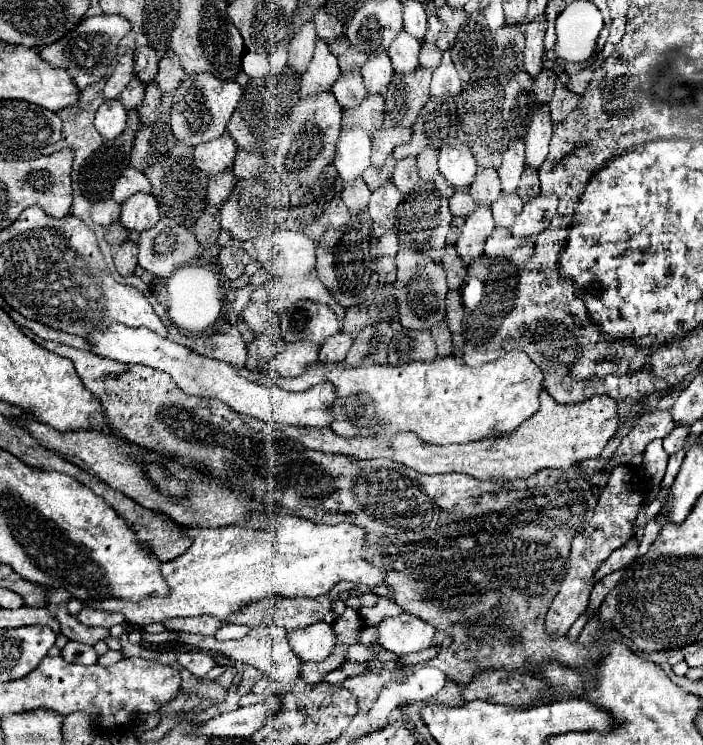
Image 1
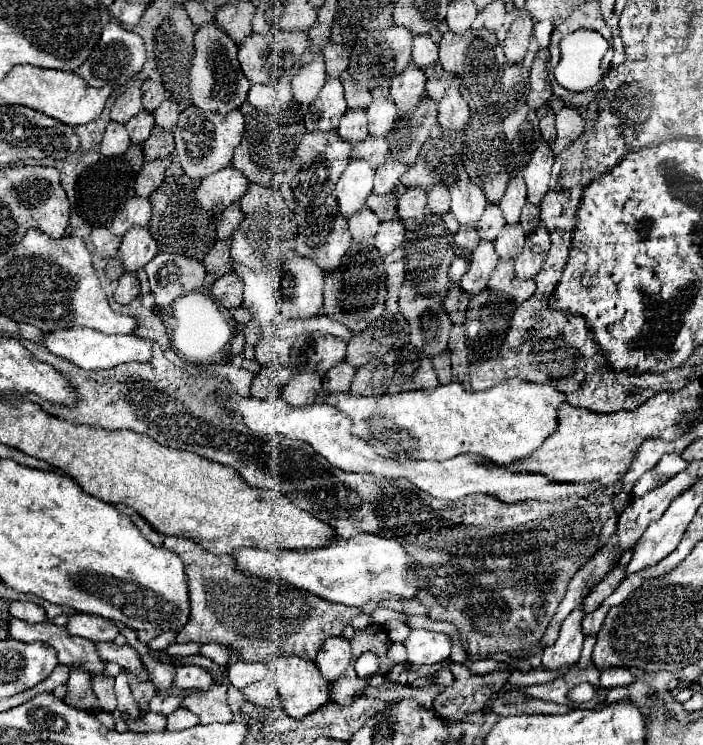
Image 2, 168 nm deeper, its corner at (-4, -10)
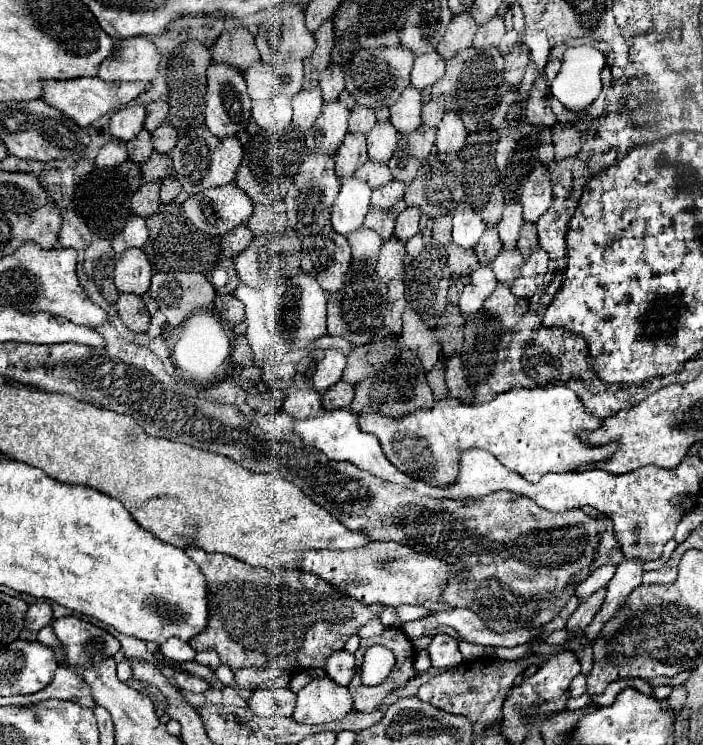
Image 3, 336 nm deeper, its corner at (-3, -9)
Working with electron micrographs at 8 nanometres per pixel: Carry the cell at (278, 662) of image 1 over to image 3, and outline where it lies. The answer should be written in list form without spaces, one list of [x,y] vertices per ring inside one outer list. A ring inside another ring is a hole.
[[[315,676],[297,692],[293,720],[299,724],[323,724],[341,720],[351,710],[353,700],[345,686],[339,686],[329,676]]]

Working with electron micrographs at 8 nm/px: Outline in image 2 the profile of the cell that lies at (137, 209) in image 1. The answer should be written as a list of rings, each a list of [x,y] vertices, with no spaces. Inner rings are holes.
[[[134,227],[122,237],[120,257],[124,271],[128,273],[136,273],[138,269],[142,269],[150,259],[154,259],[156,253],[158,247],[146,227]]]

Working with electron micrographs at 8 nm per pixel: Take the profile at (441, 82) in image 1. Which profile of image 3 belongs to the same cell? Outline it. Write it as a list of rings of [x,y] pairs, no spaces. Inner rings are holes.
[[[447,110],[441,124],[437,126],[437,152],[439,154],[457,154],[467,144],[467,128],[463,120]]]

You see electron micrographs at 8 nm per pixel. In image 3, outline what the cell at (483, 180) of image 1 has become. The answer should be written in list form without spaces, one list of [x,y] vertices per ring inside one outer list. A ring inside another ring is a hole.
[[[487,228],[479,240],[479,244],[475,246],[475,254],[479,258],[481,264],[489,264],[501,250],[501,240],[499,240],[499,232],[497,228]]]

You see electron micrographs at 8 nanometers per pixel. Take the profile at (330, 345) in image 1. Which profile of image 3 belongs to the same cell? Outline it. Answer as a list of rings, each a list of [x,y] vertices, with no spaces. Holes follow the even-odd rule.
[[[339,380],[337,384],[333,384],[331,388],[327,388],[323,392],[323,408],[325,410],[337,410],[337,408],[349,408],[351,400],[353,400],[353,384]]]

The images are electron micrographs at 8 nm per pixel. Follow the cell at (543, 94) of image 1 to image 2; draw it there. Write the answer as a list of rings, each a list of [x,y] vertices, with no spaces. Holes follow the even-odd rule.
[[[544,105],[536,111],[538,121],[540,121],[540,131],[544,141],[548,141],[548,145],[554,145],[556,139],[556,129],[554,129],[554,111],[550,109],[550,105]]]

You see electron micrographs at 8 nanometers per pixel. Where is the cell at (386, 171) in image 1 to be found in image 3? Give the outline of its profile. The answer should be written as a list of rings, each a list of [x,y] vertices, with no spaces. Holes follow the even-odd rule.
[[[371,208],[365,216],[365,226],[377,230],[383,240],[391,238],[393,236],[393,226],[395,226],[395,214],[391,214],[391,210]]]

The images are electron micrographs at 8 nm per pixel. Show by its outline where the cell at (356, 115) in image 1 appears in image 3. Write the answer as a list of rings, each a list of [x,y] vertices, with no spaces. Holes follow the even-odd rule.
[[[367,160],[363,166],[359,166],[357,172],[355,172],[355,176],[361,178],[361,180],[365,180],[371,188],[377,188],[377,186],[387,184],[389,180],[393,180],[391,170],[389,170],[387,164],[377,164],[377,162],[373,164],[371,160]]]

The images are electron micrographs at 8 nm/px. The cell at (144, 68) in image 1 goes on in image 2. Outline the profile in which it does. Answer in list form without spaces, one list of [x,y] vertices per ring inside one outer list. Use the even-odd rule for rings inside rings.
[[[154,79],[144,81],[142,93],[144,93],[142,103],[144,103],[144,109],[148,109],[148,113],[154,113],[160,107],[160,103],[166,99],[164,85],[160,81],[154,81]]]

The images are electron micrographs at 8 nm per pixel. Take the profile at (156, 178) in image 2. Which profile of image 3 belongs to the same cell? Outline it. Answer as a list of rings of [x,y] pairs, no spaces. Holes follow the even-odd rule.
[[[145,182],[143,186],[139,186],[133,198],[133,212],[137,216],[153,214],[159,208],[159,192],[161,192],[161,182],[153,182],[153,184]]]

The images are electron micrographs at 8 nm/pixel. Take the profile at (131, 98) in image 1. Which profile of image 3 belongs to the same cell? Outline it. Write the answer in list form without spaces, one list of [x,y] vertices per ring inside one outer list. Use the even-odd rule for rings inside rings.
[[[143,128],[133,140],[127,142],[127,150],[129,150],[129,158],[135,162],[145,162],[149,158],[149,154],[153,152],[153,142],[151,142],[151,134]]]

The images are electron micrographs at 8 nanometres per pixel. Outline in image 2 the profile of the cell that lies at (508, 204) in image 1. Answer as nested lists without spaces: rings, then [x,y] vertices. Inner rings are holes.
[[[506,225],[502,229],[502,237],[496,239],[496,253],[500,259],[516,259],[524,247],[524,231],[520,225]]]

